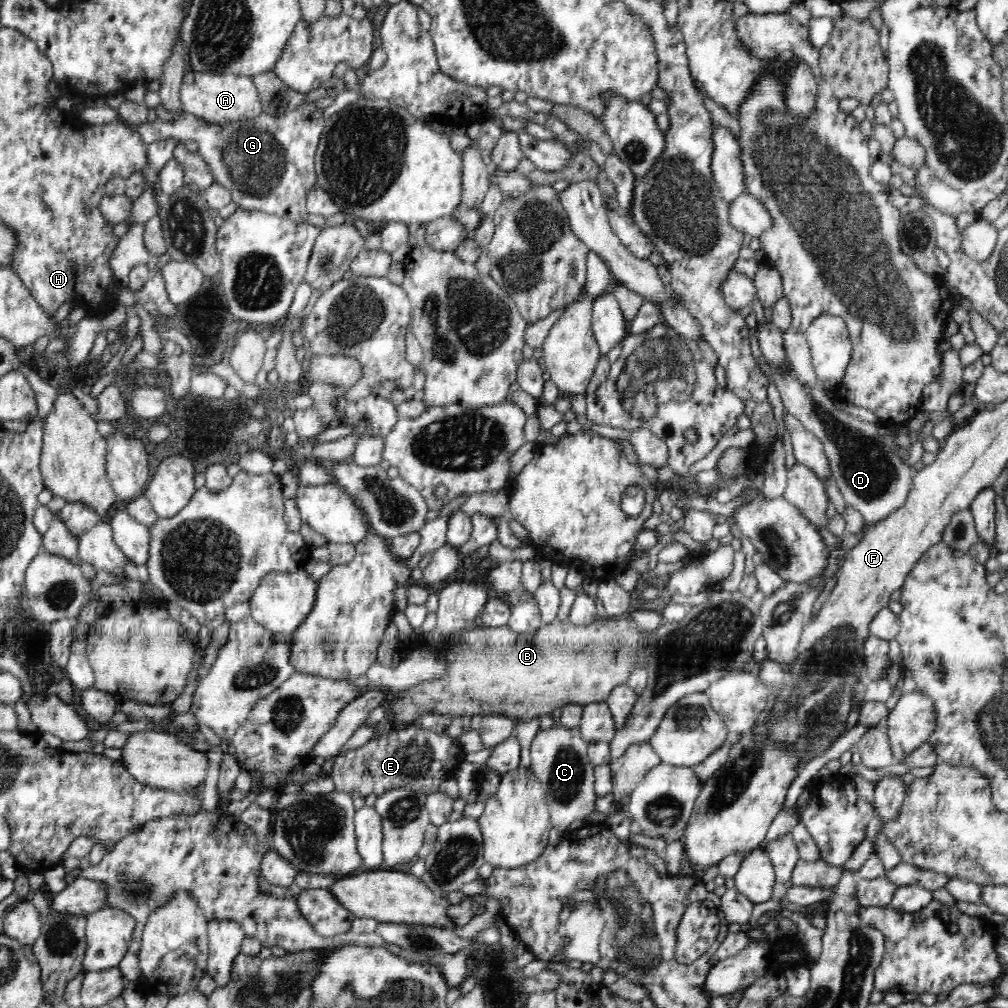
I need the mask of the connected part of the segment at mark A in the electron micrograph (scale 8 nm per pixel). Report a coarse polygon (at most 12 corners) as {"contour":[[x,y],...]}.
{"contour":[[188,69],[182,110],[214,124],[258,118],[252,78]]}

